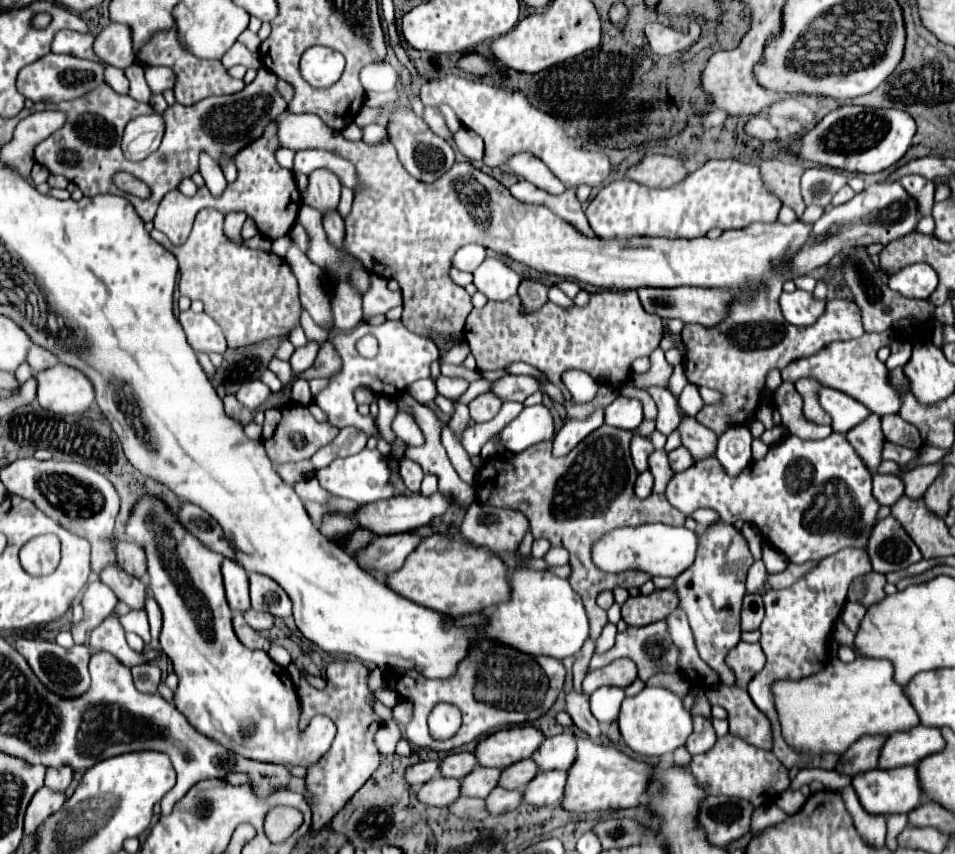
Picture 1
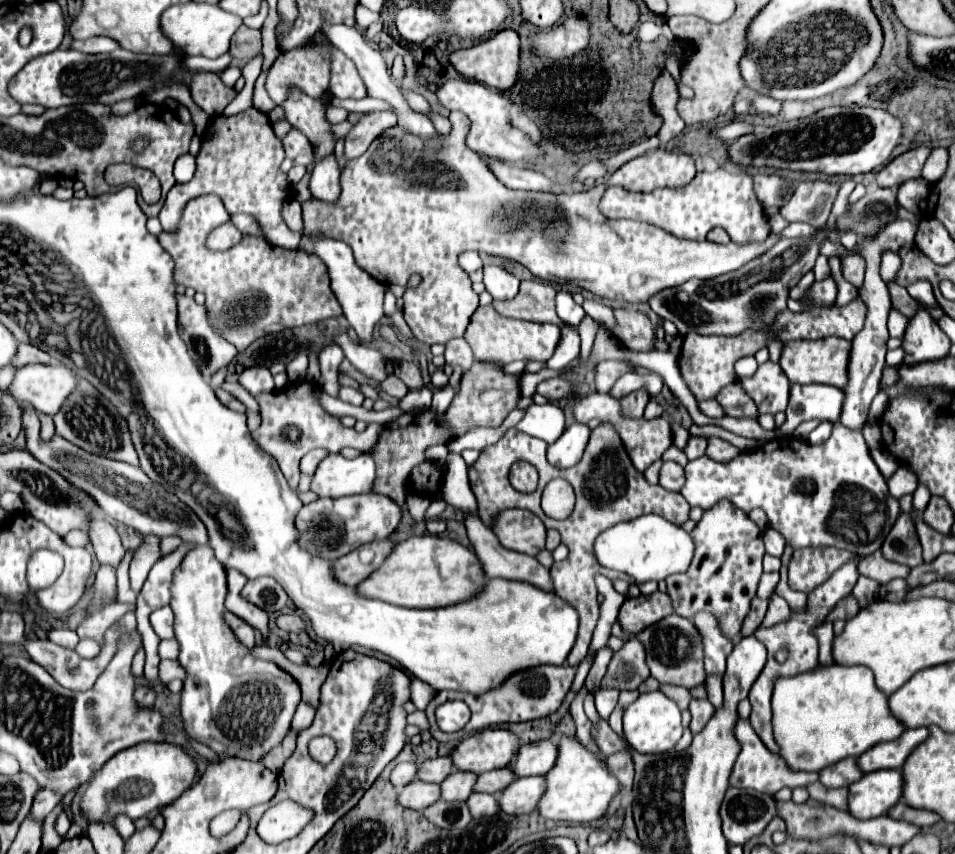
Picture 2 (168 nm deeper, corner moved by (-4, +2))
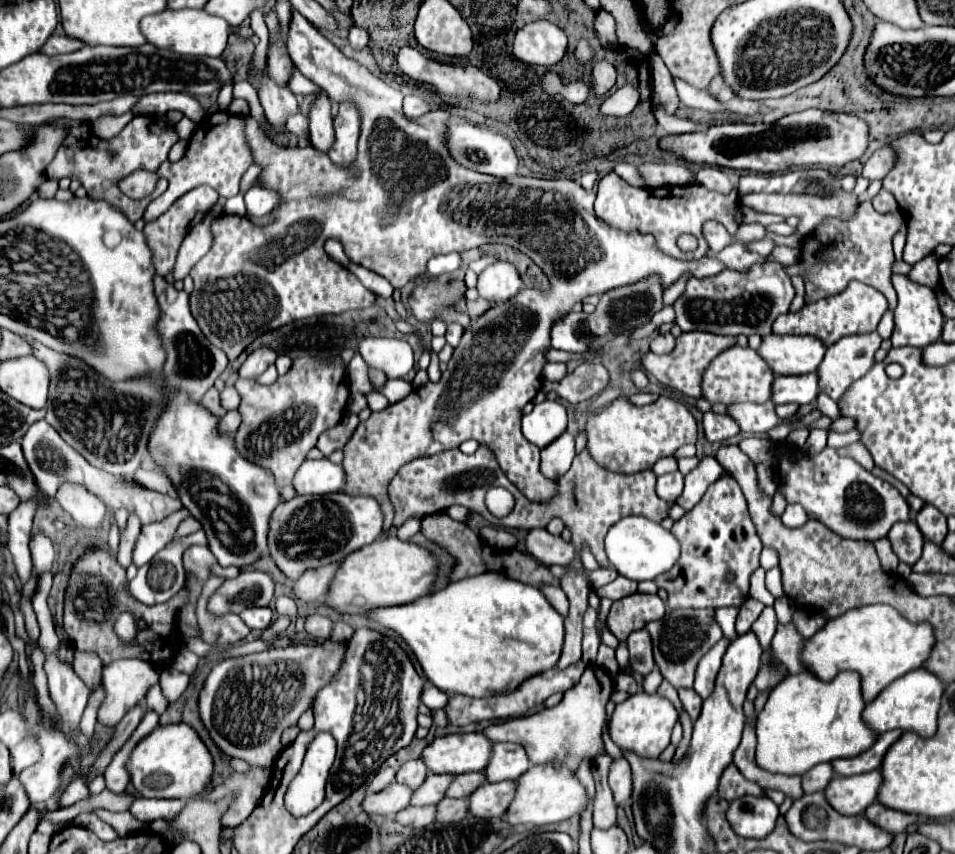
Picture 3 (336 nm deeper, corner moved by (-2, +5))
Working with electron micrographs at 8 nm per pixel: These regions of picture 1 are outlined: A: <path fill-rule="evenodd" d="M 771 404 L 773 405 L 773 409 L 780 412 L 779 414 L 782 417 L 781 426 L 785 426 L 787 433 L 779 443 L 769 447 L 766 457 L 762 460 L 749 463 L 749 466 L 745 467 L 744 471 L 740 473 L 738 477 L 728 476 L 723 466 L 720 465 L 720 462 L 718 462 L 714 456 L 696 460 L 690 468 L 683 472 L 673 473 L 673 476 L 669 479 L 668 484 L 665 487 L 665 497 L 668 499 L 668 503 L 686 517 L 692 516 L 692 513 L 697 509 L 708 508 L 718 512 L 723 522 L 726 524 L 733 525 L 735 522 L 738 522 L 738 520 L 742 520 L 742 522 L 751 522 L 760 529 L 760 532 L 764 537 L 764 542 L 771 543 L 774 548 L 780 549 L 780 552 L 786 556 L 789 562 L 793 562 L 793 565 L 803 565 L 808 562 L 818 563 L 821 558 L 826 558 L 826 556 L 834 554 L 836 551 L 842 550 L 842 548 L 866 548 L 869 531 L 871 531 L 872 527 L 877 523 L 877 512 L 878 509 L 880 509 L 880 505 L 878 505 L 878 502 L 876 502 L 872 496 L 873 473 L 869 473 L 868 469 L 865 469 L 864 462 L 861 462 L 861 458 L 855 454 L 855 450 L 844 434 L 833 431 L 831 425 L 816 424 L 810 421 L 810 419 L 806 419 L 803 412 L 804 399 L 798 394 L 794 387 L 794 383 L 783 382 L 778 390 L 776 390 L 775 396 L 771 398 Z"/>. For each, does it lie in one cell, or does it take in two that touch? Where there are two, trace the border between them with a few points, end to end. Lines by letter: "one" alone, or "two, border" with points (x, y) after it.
A: two, border (833, 431), (822, 439), (816, 440), (803, 439), (794, 433), (787, 433)

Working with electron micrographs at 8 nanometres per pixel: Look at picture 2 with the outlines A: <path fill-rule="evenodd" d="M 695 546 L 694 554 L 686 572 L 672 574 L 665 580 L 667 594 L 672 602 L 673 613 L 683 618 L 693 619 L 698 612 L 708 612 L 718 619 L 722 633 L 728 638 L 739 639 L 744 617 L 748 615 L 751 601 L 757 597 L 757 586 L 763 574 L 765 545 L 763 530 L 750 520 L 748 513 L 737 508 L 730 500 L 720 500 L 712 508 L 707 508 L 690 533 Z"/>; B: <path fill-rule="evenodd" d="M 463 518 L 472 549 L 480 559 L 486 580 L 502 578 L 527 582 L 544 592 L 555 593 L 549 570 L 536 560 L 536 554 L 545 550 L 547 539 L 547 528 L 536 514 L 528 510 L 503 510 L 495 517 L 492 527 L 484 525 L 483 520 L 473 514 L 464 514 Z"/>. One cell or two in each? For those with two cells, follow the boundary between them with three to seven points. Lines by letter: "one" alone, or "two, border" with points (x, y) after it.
A: one
B: two, border (492, 527), (493, 533), (505, 547), (535, 557)

